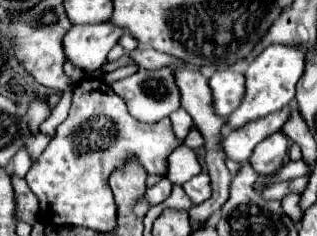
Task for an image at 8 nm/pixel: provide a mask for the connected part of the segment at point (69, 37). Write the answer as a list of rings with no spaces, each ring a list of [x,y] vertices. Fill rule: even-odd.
[[[109,22],[73,26],[63,38],[65,58],[85,72],[97,70],[103,66],[107,52],[117,44],[121,34],[123,30]]]

